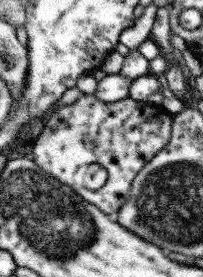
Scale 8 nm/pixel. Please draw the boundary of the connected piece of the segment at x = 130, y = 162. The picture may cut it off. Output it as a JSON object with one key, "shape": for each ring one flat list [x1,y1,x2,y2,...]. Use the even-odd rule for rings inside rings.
{"shape":[[83,94,70,105,58,107,52,113,52,117,45,121,44,125,38,128,35,135,33,161,44,172,54,177,59,183,68,185,75,194,92,205,96,205,106,214,114,214,126,203,130,197,131,188,138,173,151,161,164,147,168,145,172,136,173,117,162,105,153,105,148,100,136,101,126,98,114,103,104,103,96,95],[98,163,108,172,108,180,103,187,90,191,84,187,84,177,88,171,88,165]]}

